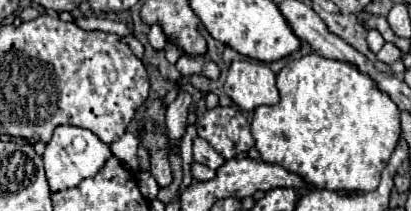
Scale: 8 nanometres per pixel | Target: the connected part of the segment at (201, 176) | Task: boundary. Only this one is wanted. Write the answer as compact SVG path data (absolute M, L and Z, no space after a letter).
M193 164L191 166L191 170L193 170L193 178L197 180L197 182L209 182L209 180L213 180L215 178L215 172L213 170L209 170L207 166L203 166L203 164Z

